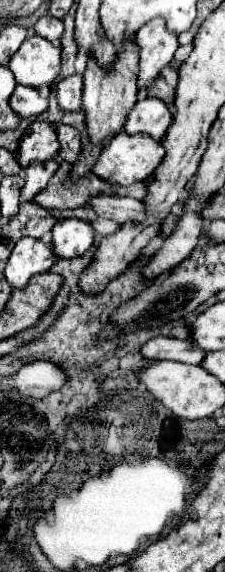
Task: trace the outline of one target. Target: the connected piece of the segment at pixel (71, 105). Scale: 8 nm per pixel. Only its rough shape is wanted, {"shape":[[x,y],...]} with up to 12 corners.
{"shape":[[72,75],[56,87],[66,113],[80,109],[82,77]]}

